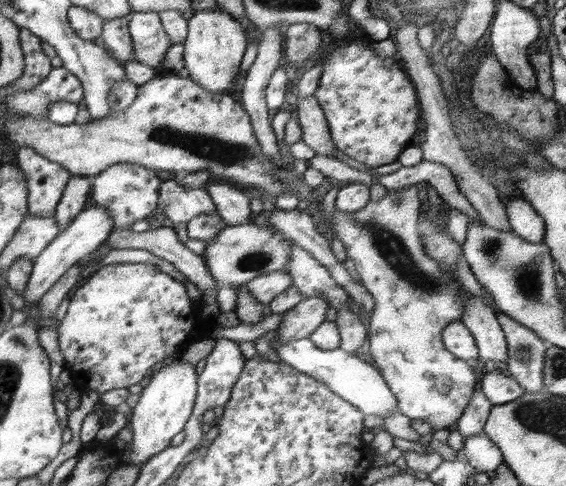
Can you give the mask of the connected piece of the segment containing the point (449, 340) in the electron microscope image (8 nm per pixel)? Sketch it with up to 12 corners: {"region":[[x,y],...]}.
{"region":[[463,322],[441,332],[445,349],[468,362],[477,358],[472,333]]}

